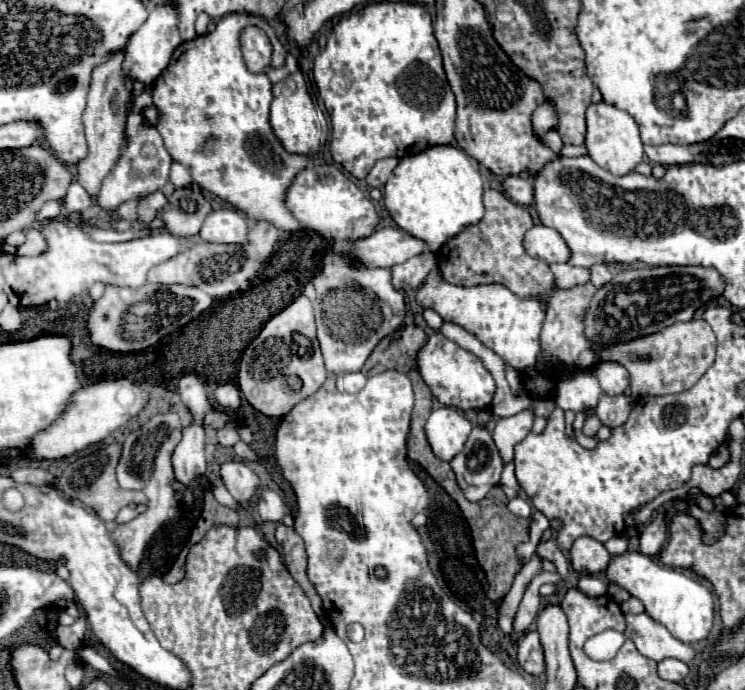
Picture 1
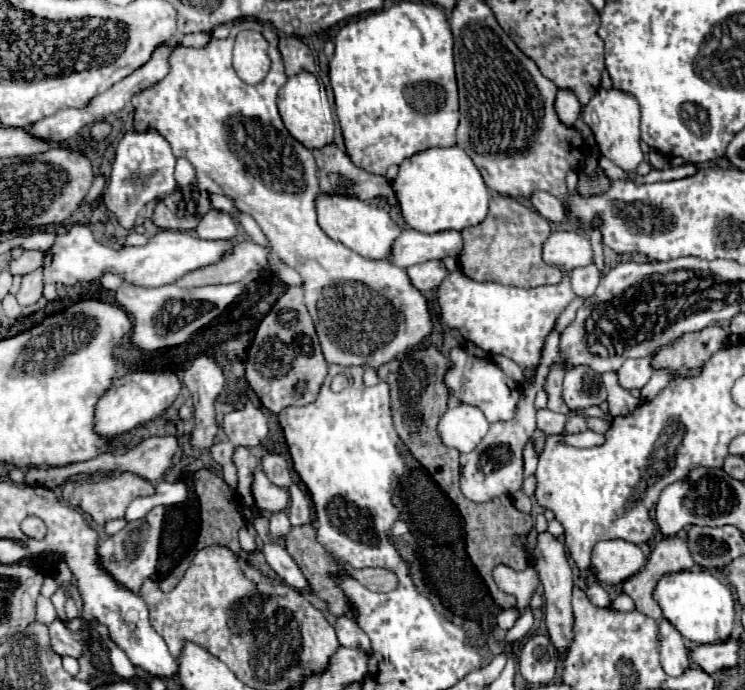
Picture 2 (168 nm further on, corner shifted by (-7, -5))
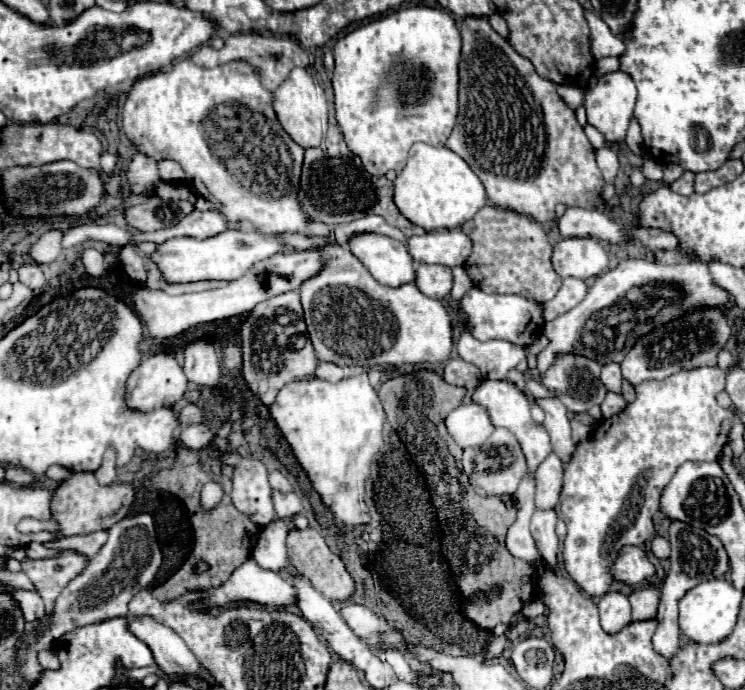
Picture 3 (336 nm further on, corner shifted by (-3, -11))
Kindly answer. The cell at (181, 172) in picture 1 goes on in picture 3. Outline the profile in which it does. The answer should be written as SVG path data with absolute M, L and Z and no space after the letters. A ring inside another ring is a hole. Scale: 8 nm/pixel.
M160 160L158 162L158 172L164 182L174 182L174 180L184 180L184 170L178 162L174 160Z

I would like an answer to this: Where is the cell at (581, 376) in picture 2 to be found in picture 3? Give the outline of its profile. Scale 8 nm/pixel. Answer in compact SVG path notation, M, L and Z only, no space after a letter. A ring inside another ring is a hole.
M560 354L556 356L554 364L546 370L542 384L552 390L560 402L570 410L570 412L586 412L590 406L602 404L606 396L606 388L600 382L600 364L596 360L590 360L580 354Z

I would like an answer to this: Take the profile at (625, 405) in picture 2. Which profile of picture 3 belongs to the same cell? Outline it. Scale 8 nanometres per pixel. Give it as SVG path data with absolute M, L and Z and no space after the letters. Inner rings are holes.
M610 362L602 366L602 384L606 386L606 390L610 392L620 392L622 386L622 374L620 374L620 364Z

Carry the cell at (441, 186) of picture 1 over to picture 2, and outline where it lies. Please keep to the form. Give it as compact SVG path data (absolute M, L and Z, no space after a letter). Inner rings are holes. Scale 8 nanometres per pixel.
M458 146L432 148L406 158L400 164L392 188L404 222L422 234L438 234L446 230L462 232L464 228L478 226L488 214L488 188L472 158Z

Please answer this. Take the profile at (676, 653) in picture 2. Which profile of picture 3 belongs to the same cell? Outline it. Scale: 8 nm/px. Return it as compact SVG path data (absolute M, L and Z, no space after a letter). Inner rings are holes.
M672 520L670 524L670 570L668 576L664 580L662 586L662 596L660 596L660 606L658 606L658 630L652 638L656 652L660 652L662 656L672 656L676 652L676 648L680 648L680 628L678 628L678 602L682 600L682 596L692 590L694 586L698 586L704 580L712 580L712 578L720 578L728 572L728 554L724 550L724 546L720 544L720 540L696 526L690 526L686 522L680 520Z

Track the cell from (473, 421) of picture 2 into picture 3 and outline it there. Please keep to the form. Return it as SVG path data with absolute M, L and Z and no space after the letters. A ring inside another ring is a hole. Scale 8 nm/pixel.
M466 402L446 416L446 428L458 446L480 446L494 432L494 424L484 406Z

